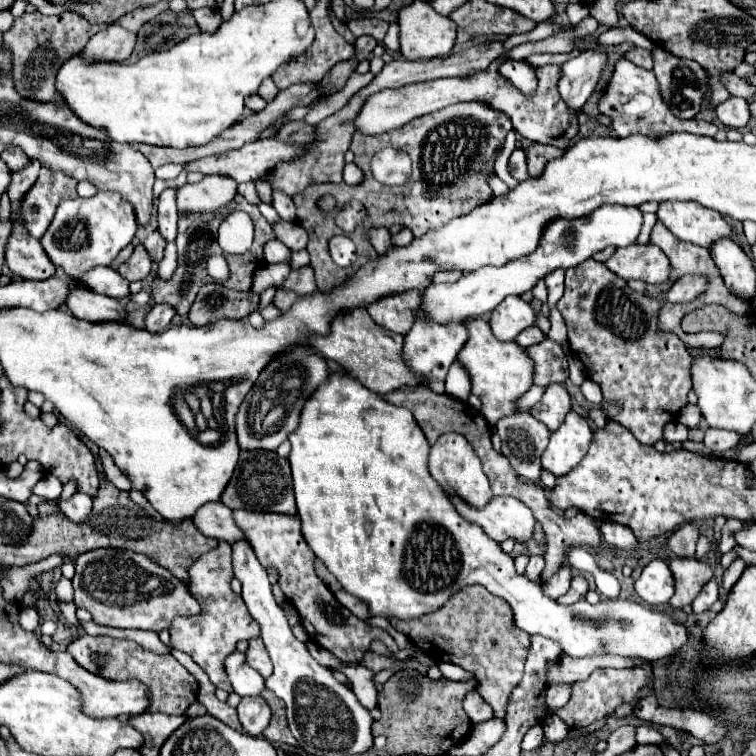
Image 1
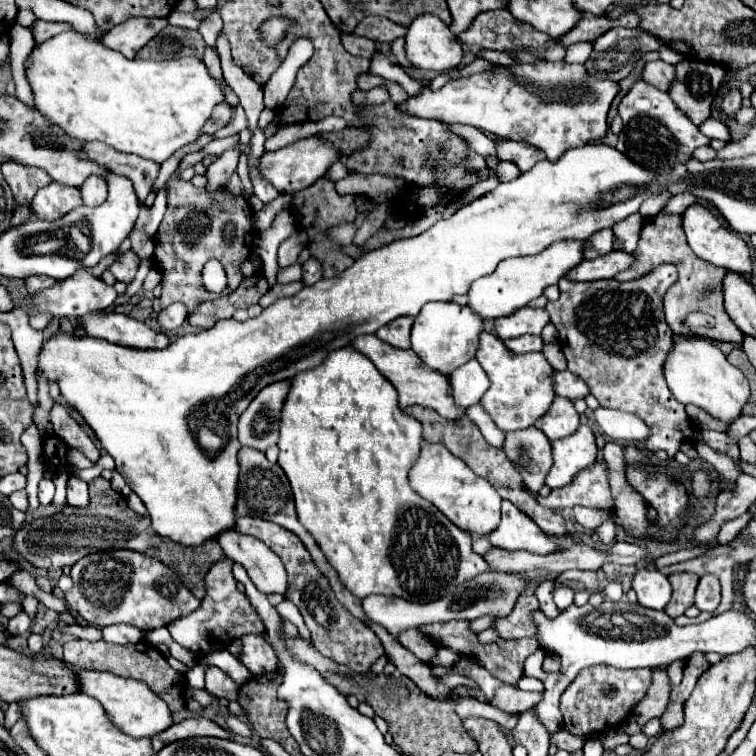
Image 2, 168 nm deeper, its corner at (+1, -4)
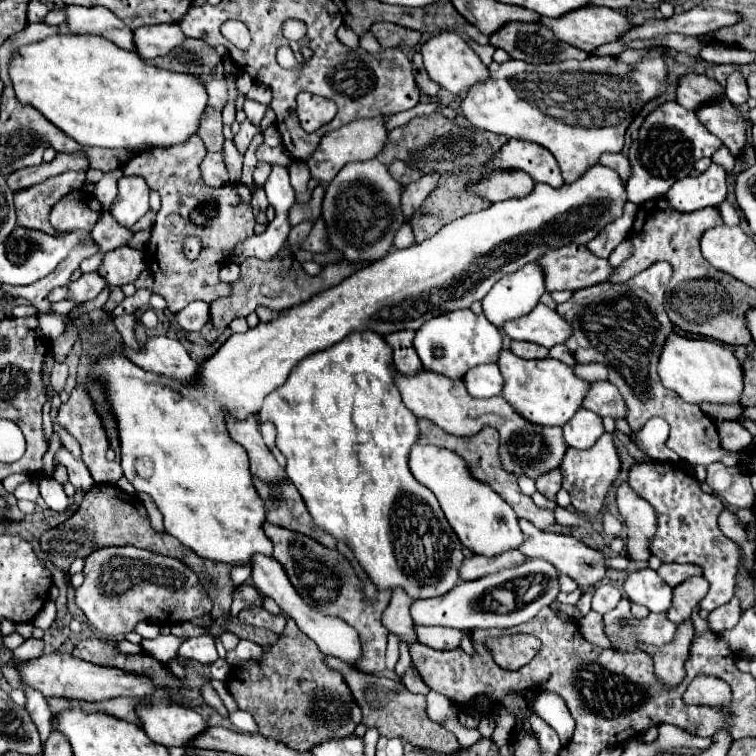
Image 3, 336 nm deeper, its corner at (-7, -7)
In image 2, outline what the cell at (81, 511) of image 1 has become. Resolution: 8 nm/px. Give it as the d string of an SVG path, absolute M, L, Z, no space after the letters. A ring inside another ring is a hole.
M71 476L69 478L69 488L67 488L67 504L69 506L87 506L89 504L89 492L87 492L87 482L77 478L77 476Z

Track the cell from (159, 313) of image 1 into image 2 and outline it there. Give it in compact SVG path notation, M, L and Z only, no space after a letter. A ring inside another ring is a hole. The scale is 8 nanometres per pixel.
M171 304L167 306L165 310L161 310L159 314L159 324L161 324L161 330L163 332L169 332L169 330L175 330L179 328L189 316L189 310L183 306L183 304Z

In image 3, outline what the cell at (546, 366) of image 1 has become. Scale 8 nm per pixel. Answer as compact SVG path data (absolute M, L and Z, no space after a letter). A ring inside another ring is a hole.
M593 381L583 399L583 407L599 417L625 417L625 401L609 381Z

